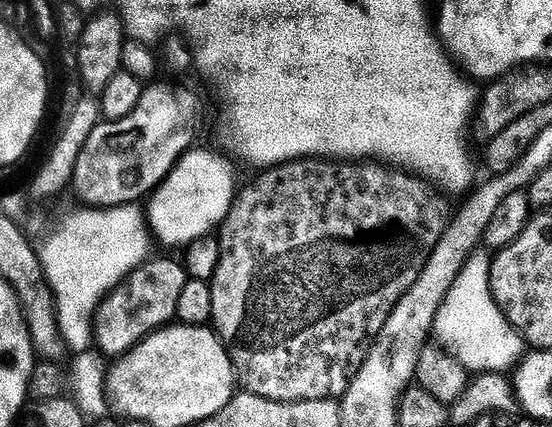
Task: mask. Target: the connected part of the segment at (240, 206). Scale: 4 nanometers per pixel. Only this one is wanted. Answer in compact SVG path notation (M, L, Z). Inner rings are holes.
M296 159L292 163L280 163L277 167L261 170L257 175L260 176L253 183L248 183L245 187L243 184L239 188L238 194L233 198L232 208L228 210L228 216L218 228L220 256L218 269L210 281L214 297L211 326L220 336L220 342L227 347L237 384L247 394L283 403L336 399L343 396L353 377L362 369L368 350L372 348L378 333L382 333L382 325L386 325L398 301L402 301L414 281L418 281L424 262L440 240L441 228L432 227L432 219L412 184L413 176L388 165L377 165L372 161L357 165L352 161Z

